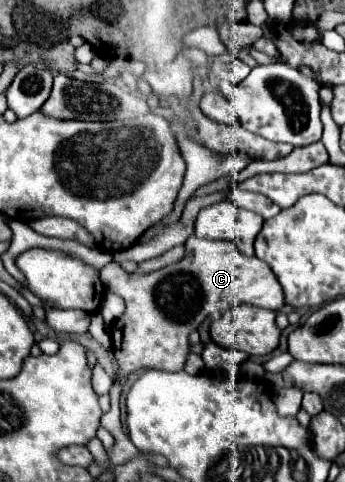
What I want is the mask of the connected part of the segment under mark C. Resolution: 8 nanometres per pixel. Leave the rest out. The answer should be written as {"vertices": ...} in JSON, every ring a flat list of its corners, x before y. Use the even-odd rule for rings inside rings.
{"vertices":[[190,237,186,241,186,251,188,255,164,269,158,269,154,273,138,275,138,273,128,273,124,271,118,263,108,263,100,271,100,279,106,285,108,291,120,295,126,303,126,311,122,317,118,317,110,325,110,339,114,347,114,361,118,365,121,376,126,376,141,368,164,369,164,371,180,371,186,363,186,355,190,349,188,343,188,333,198,329,198,325,213,311,221,312,238,305,238,303,250,303,256,307,264,307,270,311,280,311,284,303,284,291,268,267,268,263,256,259,256,255,246,257,246,255,236,255,234,243,228,241,206,241,198,237]]}

